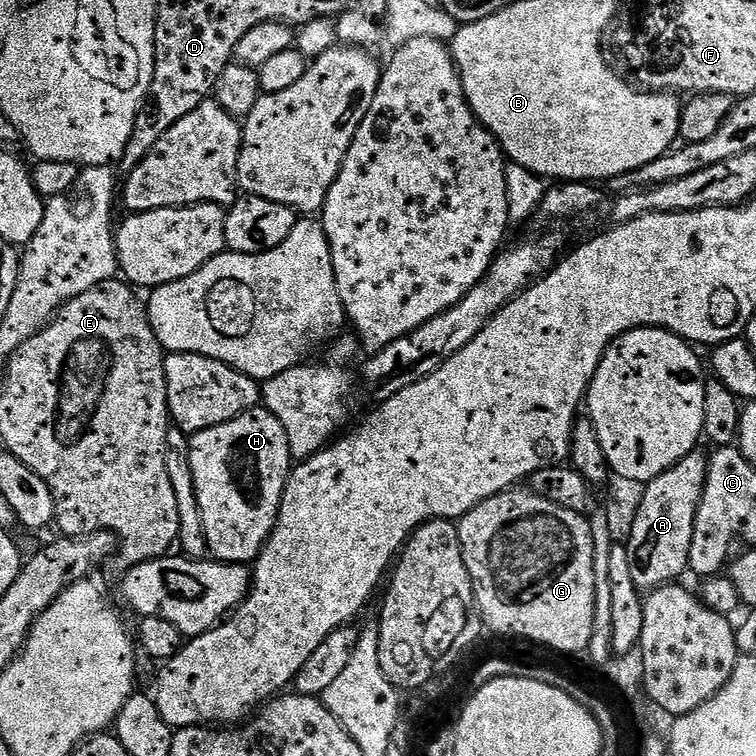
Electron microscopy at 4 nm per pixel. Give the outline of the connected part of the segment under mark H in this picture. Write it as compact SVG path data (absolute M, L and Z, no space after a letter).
M257 406L238 414L238 418L230 422L191 433L188 451L190 474L194 476L194 494L198 498L209 553L225 564L251 565L272 535L280 516L280 499L294 467L290 442L286 438L286 430L282 430L282 422L278 422L267 408Z

